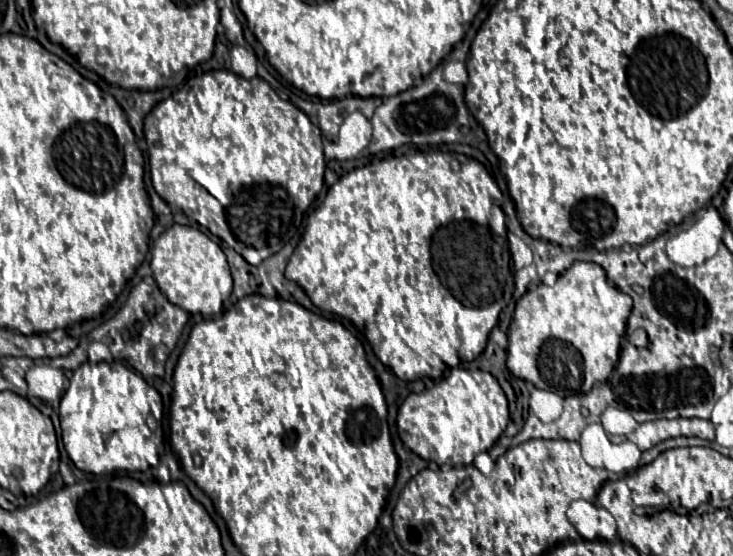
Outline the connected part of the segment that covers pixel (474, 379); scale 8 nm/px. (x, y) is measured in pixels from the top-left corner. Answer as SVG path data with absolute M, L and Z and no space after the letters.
M455 367L435 387L423 393L411 393L403 401L397 414L397 429L399 429L401 441L425 461L435 461L437 465L471 465L475 455L489 451L493 447L493 443L505 431L507 421L509 421L507 399L503 389L495 381L495 377L481 369L471 371L471 369Z

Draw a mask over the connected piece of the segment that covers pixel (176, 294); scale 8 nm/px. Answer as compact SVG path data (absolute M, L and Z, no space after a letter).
M173 225L161 233L153 247L151 269L163 295L193 315L219 313L223 309L223 301L229 299L233 289L231 271L221 247L213 243L203 231L185 225Z

